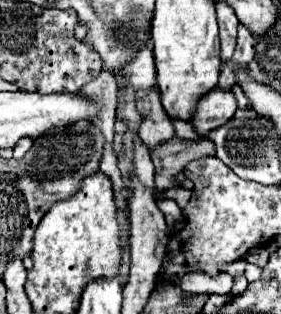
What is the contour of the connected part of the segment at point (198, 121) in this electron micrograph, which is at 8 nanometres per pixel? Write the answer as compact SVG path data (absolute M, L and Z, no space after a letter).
M211 90L197 106L197 114L191 120L193 128L205 136L209 130L223 126L229 118L233 118L237 110L237 100L231 90Z

